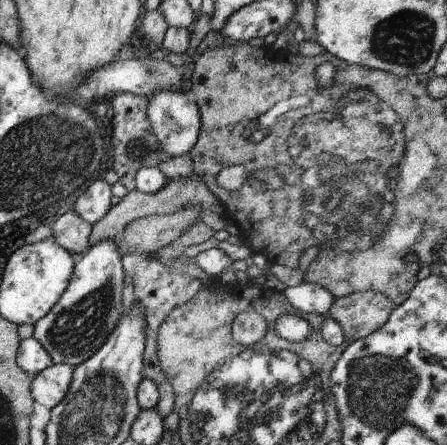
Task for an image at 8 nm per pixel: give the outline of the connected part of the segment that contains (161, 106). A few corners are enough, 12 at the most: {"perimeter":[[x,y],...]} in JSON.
{"perimeter":[[155,93],[147,115],[161,147],[184,155],[199,141],[200,112],[182,93]]}

